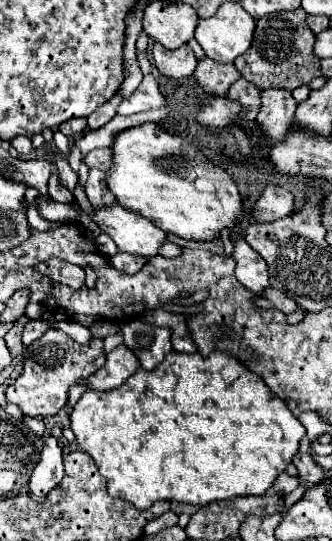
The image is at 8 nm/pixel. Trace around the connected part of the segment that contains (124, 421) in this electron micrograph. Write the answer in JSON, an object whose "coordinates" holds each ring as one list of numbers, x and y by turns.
{"coordinates":[[174,350,170,354,166,354,164,360,154,370,148,372,144,368,138,368,136,374,132,374,122,386,118,386,114,390,106,390,106,392,88,390,88,392,84,392,70,412,70,428,76,434,78,446,96,460,100,474,106,478,108,494,112,498,124,498,140,510,146,510,148,506,152,506,158,500,176,500,176,502,204,506,214,500,264,494,264,490,268,490,272,486,276,476,282,474,286,470,286,466,292,462,294,454,298,452,298,444,300,444,302,436,306,434,306,428,298,422,296,416,292,416,288,406,280,398,276,398,272,394,272,390,264,384,264,380,258,374,254,374,252,370,248,370,238,358,230,356,228,352,212,352,210,356,204,358,198,352,182,354,182,352,174,352]]}

